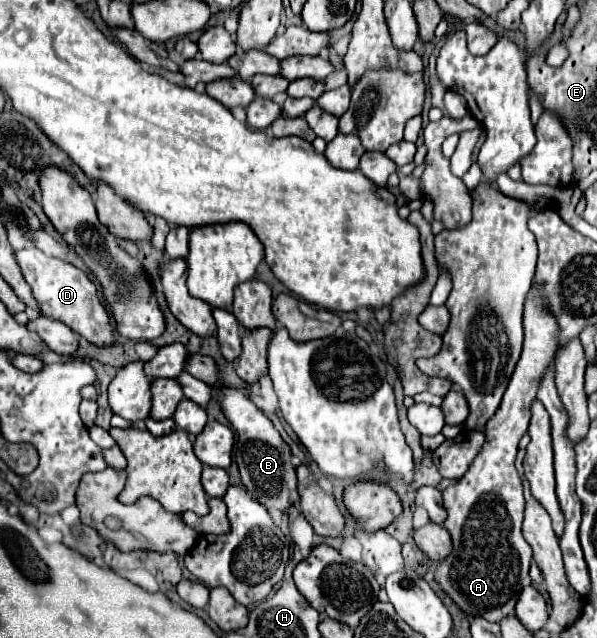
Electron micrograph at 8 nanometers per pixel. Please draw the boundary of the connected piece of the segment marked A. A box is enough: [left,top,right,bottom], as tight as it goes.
[435,283,559,621]

